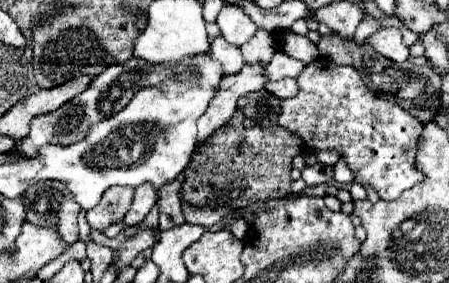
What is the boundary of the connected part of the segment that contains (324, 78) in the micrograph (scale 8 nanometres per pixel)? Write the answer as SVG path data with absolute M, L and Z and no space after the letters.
M318 58L316 62L308 64L308 66L300 72L300 76L296 78L296 80L298 80L298 86L300 86L300 92L298 92L298 96L296 96L296 98L290 98L290 100L284 100L284 102L282 102L282 114L280 114L278 124L280 124L280 126L284 126L284 128L288 128L288 130L294 130L298 136L302 136L302 140L304 140L304 144L306 144L306 148L308 148L308 150L314 150L314 152L316 152L316 150L326 150L326 148L334 148L334 150L338 150L338 154L346 160L346 164L348 164L348 166L350 166L350 170L354 172L354 176L356 176L356 178L354 178L354 182L374 186L374 188L376 188L376 192L378 192L378 196L380 196L382 200L396 200L404 190L412 188L418 180L422 180L422 174L414 168L416 142L418 142L418 136L420 136L420 132L422 132L422 122L414 120L414 116L410 116L406 110L398 108L398 104L390 104L390 102L386 102L386 100L382 100L382 98L374 96L374 94L368 90L368 86L362 82L362 78L360 78L358 70L356 70L356 74L354 74L348 66L336 66L334 62L328 62L328 64L332 64L332 66L330 66L330 68L326 66L326 58Z

